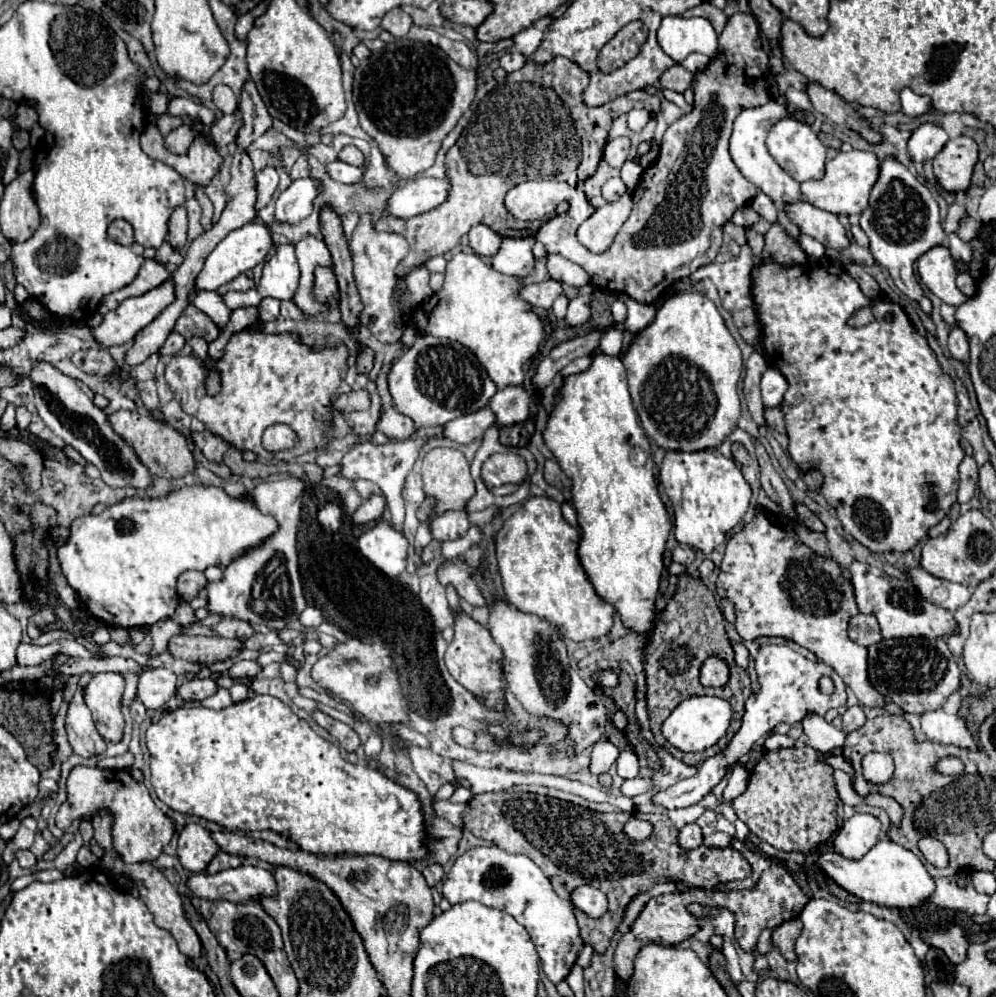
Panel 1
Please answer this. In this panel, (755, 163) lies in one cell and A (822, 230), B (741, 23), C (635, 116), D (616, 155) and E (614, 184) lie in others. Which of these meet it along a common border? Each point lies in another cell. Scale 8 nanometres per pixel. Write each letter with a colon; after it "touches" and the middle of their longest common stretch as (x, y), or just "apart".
A: touches (791, 219)
B: touches (728, 144)
C: apart
D: apart
E: apart

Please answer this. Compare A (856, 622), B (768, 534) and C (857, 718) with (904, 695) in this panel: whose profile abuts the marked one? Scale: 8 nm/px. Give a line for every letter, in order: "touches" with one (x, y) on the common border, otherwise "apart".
A: touches (875, 643)
B: touches (869, 677)
C: apart

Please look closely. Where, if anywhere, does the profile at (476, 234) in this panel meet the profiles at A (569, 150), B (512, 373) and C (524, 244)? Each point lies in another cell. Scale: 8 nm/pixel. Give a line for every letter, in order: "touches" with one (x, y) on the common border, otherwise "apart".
A: touches (487, 226)
B: touches (475, 253)
C: touches (499, 246)

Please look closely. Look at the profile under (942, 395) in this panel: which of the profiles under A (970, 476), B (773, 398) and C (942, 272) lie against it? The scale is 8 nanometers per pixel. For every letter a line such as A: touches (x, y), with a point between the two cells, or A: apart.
A: touches (958, 480)
B: touches (785, 378)
C: apart

